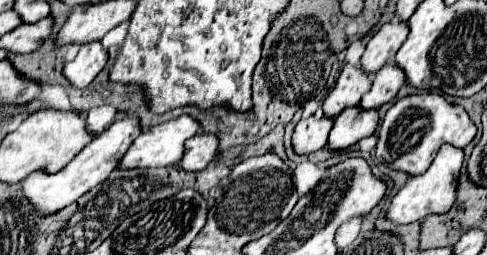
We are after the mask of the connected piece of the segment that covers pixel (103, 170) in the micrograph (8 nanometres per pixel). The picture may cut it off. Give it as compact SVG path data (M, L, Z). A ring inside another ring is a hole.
M125 116L123 120L113 122L107 130L103 130L99 136L95 136L65 168L61 168L55 174L45 174L45 172L35 172L29 174L23 184L23 196L29 202L29 206L37 212L37 214L55 214L59 210L63 210L65 206L69 206L71 202L75 202L83 192L89 192L91 188L97 186L97 182L103 182L109 172L115 170L119 158L127 152L127 148L131 146L131 142L135 140L135 136L139 136L141 128L139 128L139 120L135 116Z

